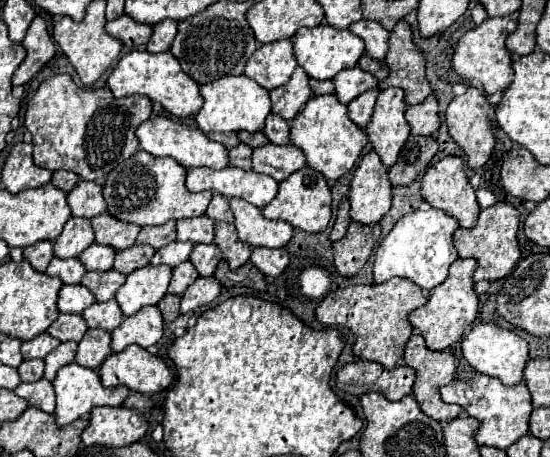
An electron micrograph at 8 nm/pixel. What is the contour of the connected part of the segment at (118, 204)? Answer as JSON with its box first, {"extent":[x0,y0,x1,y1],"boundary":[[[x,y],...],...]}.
{"extent":[104,150,212,226],"boundary":[[[138,150],[126,162],[120,162],[104,182],[104,198],[108,212],[124,222],[136,222],[140,226],[156,226],[166,220],[182,220],[202,216],[212,200],[212,192],[194,194],[186,188],[186,168],[174,158],[158,158],[144,150]]]}

